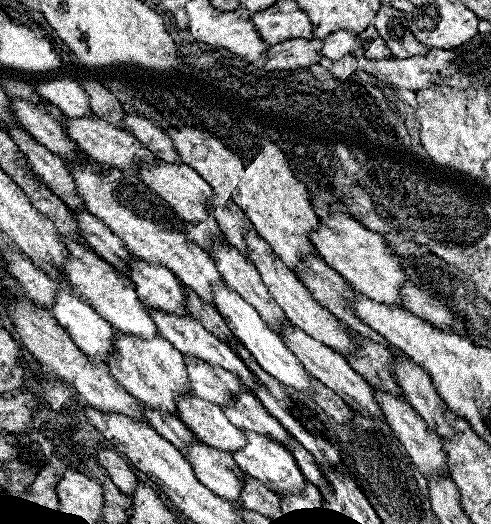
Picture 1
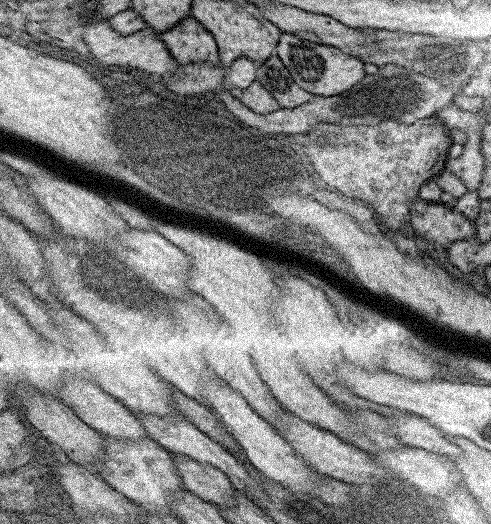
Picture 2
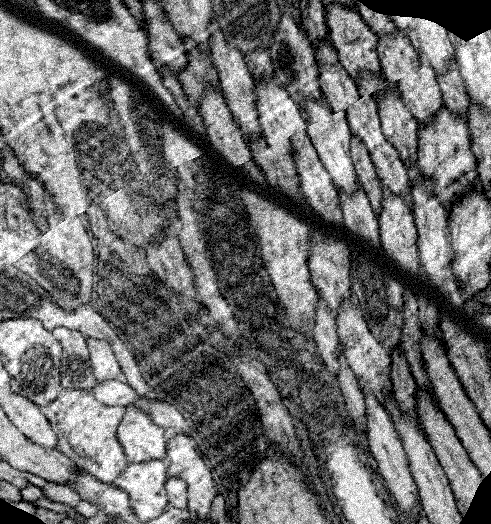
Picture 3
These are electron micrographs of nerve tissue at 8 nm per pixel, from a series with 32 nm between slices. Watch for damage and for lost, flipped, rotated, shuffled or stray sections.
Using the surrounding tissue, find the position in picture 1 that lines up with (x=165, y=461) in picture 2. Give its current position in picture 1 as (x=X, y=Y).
(x=180, y=365)

